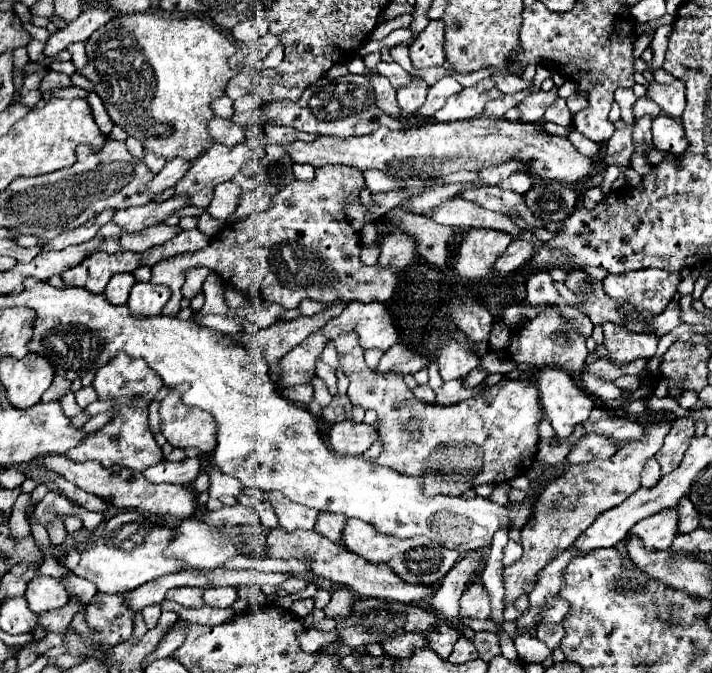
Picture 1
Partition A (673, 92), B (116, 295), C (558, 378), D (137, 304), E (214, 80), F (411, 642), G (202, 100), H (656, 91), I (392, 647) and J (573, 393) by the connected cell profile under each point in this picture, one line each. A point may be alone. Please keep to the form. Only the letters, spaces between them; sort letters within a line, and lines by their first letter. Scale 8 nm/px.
A H
B
C J
D
E G
F I

